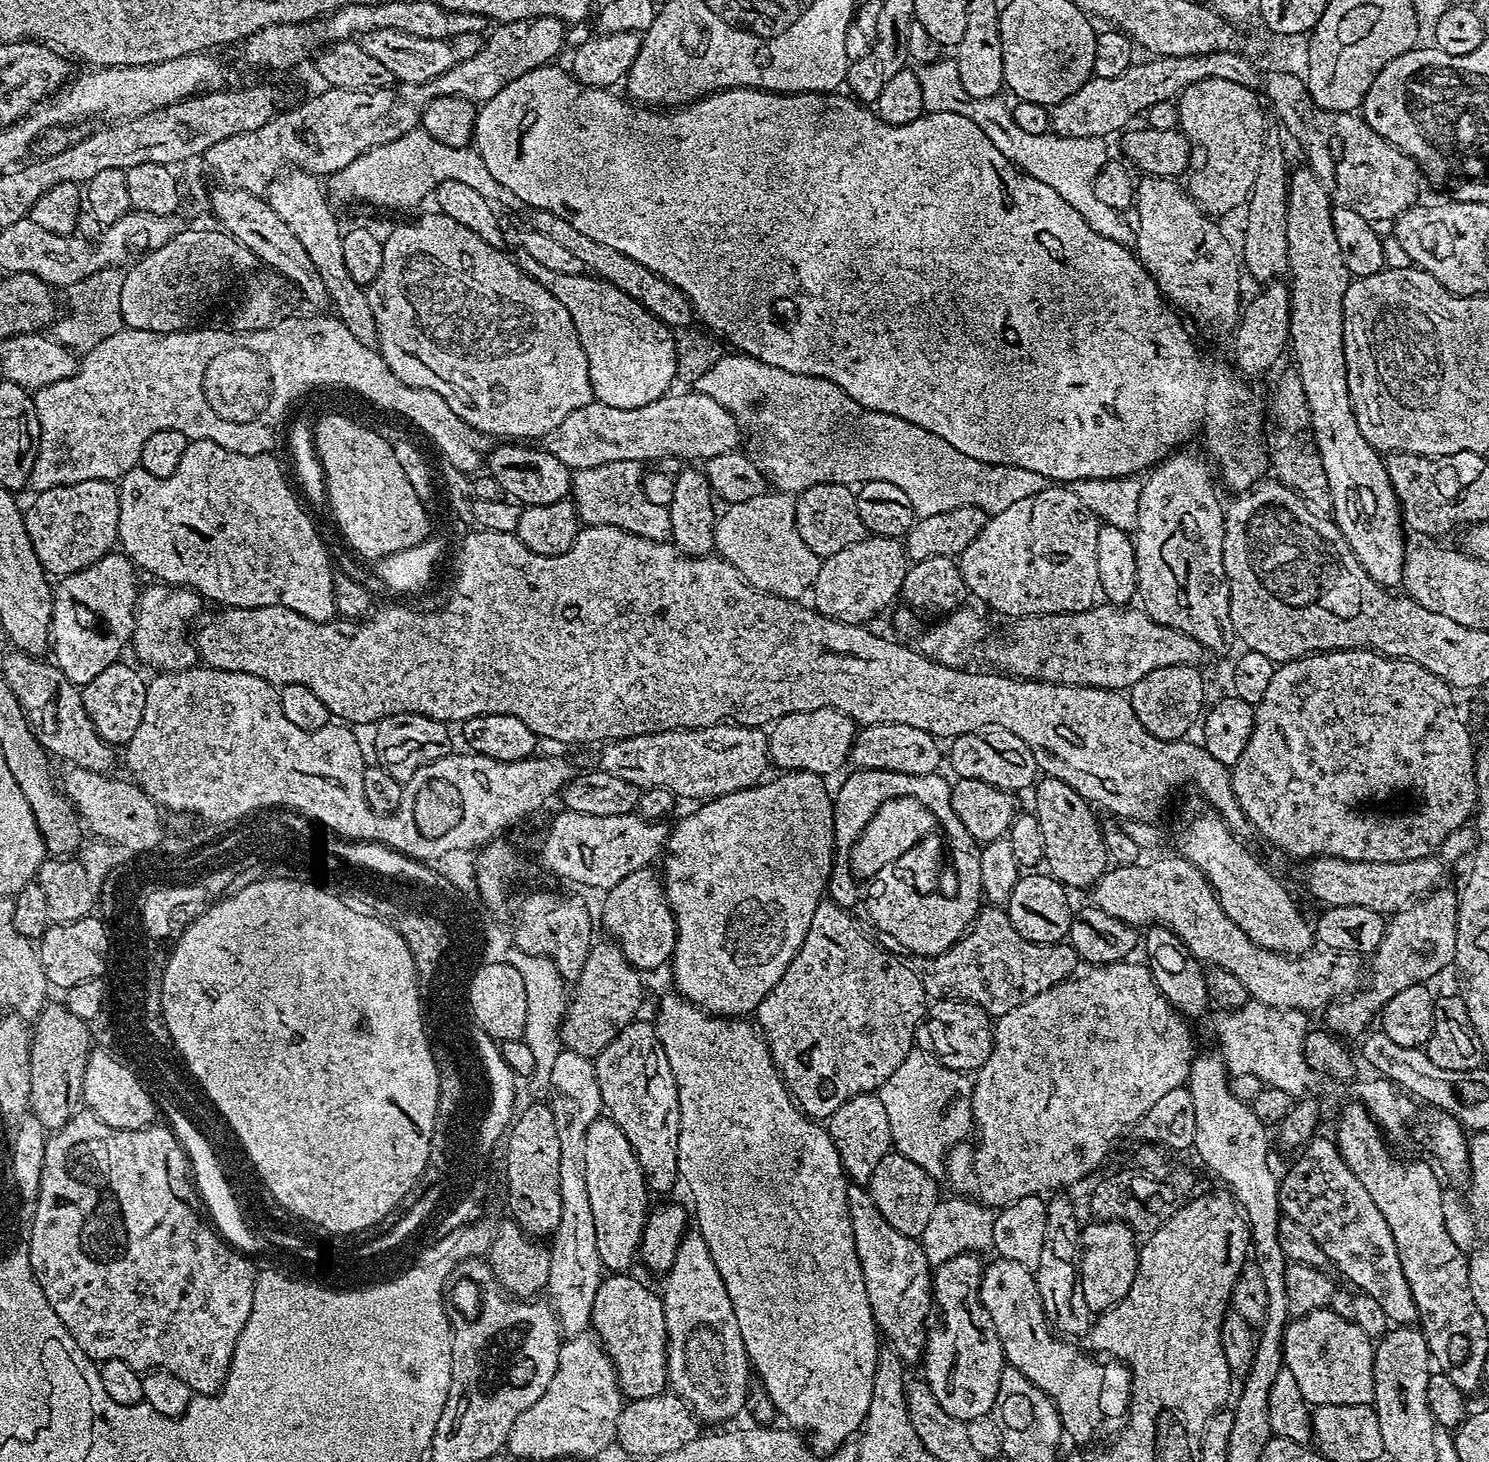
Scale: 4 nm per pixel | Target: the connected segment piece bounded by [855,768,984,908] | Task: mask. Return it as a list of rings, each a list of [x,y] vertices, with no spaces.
[[[865,768],[855,769],[860,780],[864,780],[864,790],[866,794],[872,794],[868,792],[870,786],[876,786],[876,802],[878,806],[882,806],[883,803],[890,799],[910,798],[916,799],[926,808],[926,810],[932,812],[934,820],[940,823],[941,832],[945,832],[951,841],[951,852],[957,859],[957,873],[958,880],[956,882],[959,895],[964,899],[964,908],[973,908],[974,906],[981,906],[982,897],[984,891],[982,890],[982,858],[980,857],[981,845],[977,840],[972,837],[970,830],[966,830],[966,826],[962,826],[962,818],[958,818],[958,814],[954,814],[954,806],[952,805],[952,784],[950,780],[944,777],[944,774],[940,772],[931,772],[930,774],[898,774],[897,772],[883,772],[882,770],[866,770]]]

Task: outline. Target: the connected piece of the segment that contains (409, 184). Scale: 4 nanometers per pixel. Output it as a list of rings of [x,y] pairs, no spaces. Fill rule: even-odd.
[[[423,130],[402,134],[394,142],[386,142],[352,162],[345,168],[333,172],[332,188],[340,200],[361,200],[376,208],[412,208],[423,205],[424,195],[431,192],[435,184],[447,180],[469,183],[468,160],[459,148],[446,146]]]

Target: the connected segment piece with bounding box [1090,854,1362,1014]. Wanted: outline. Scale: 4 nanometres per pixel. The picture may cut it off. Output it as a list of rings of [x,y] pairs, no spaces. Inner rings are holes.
[[[1173,854],[1173,856],[1164,856],[1161,860],[1152,860],[1149,864],[1144,864],[1145,862],[1137,862],[1134,864],[1130,864],[1127,866],[1116,866],[1111,870],[1104,873],[1103,876],[1100,877],[1099,880],[1096,881],[1095,884],[1092,885],[1090,889],[1090,895],[1092,895],[1091,903],[1095,905],[1097,908],[1101,908],[1106,912],[1106,914],[1110,914],[1110,918],[1118,918],[1122,922],[1126,922],[1127,924],[1131,924],[1133,926],[1141,926],[1140,924],[1144,924],[1143,926],[1151,926],[1154,924],[1161,924],[1162,926],[1166,926],[1171,932],[1174,934],[1178,934],[1178,938],[1182,938],[1182,942],[1184,945],[1195,954],[1197,960],[1203,962],[1208,966],[1215,966],[1217,968],[1221,968],[1222,970],[1226,970],[1230,974],[1234,974],[1234,978],[1238,978],[1238,982],[1242,982],[1242,986],[1246,986],[1246,990],[1248,991],[1249,997],[1259,1002],[1259,1004],[1265,1004],[1266,1006],[1274,1006],[1275,1008],[1293,1008],[1298,1012],[1302,1012],[1305,1014],[1313,1014],[1312,1012],[1319,1013],[1321,1010],[1328,1007],[1329,1004],[1357,991],[1361,987],[1362,984],[1362,976],[1360,980],[1360,960],[1361,957],[1359,955],[1353,954],[1351,952],[1330,952],[1327,950],[1313,950],[1302,956],[1283,956],[1281,952],[1271,952],[1270,950],[1266,950],[1262,946],[1258,946],[1254,943],[1251,938],[1247,936],[1245,932],[1243,932],[1238,926],[1234,926],[1234,922],[1230,922],[1226,918],[1226,910],[1222,910],[1222,906],[1218,902],[1218,898],[1216,897],[1216,891],[1210,886],[1210,882],[1204,876],[1204,872],[1202,870],[1198,870],[1198,866],[1194,866],[1189,862],[1189,860],[1185,860],[1183,856],[1179,854]]]

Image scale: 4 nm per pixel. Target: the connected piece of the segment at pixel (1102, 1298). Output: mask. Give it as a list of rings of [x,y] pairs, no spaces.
[[[1096,1220],[1091,1223],[1085,1223],[1080,1233],[1078,1263],[1082,1298],[1086,1298],[1086,1306],[1090,1306],[1093,1314],[1099,1314],[1126,1298],[1136,1273],[1138,1240],[1132,1229],[1120,1220]]]

